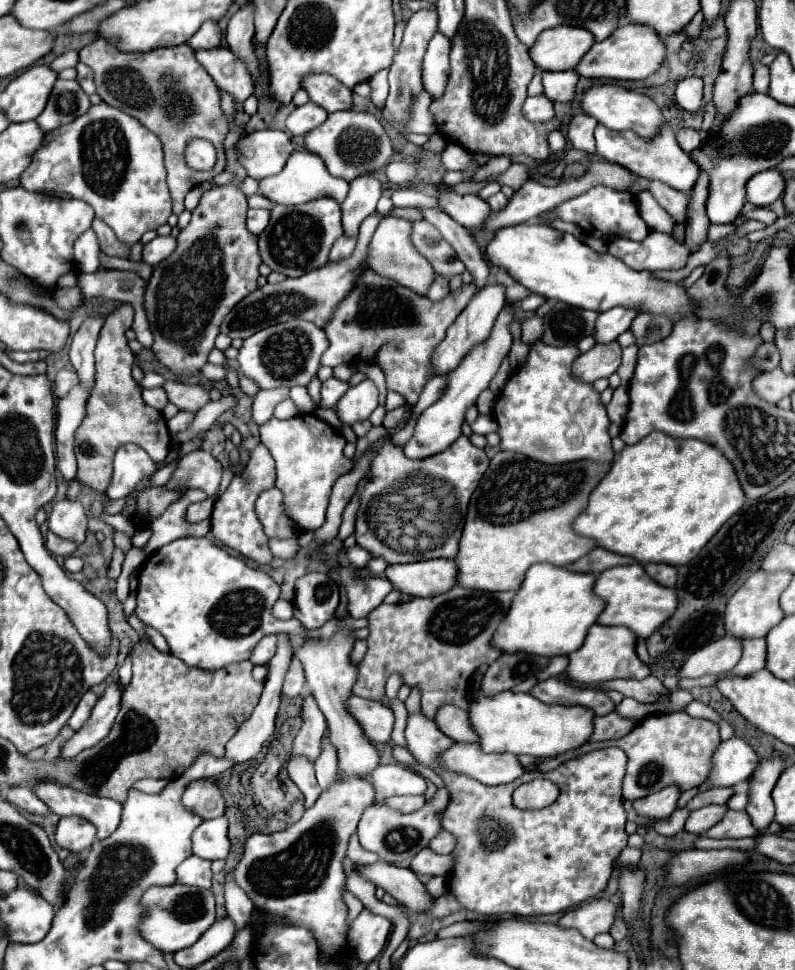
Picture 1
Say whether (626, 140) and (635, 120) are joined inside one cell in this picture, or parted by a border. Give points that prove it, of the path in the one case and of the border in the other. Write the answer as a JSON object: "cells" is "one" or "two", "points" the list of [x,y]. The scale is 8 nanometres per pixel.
{"cells":"two","points":[[598,124],[604,125],[610,130],[618,130],[619,132],[631,130],[647,140],[655,138],[658,130],[666,124]]}

